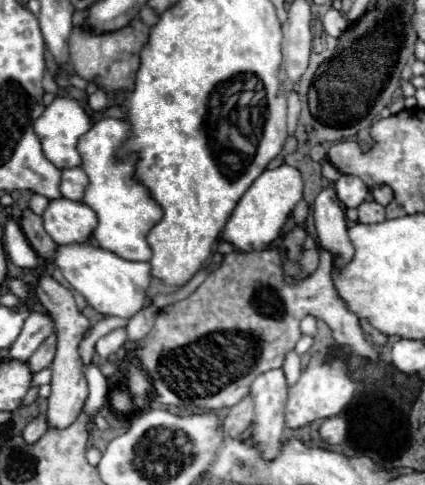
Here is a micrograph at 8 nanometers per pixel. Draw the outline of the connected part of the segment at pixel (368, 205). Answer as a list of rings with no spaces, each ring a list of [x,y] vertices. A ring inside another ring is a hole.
[[[363,202],[357,210],[361,224],[377,224],[385,220],[385,208],[379,206],[377,202]]]

